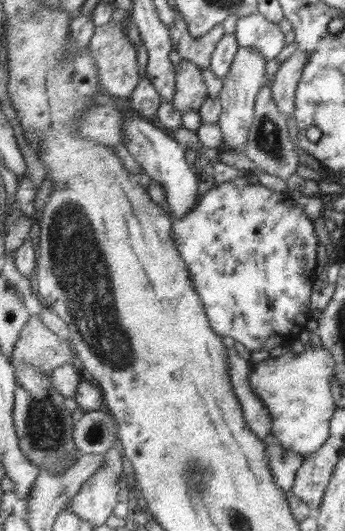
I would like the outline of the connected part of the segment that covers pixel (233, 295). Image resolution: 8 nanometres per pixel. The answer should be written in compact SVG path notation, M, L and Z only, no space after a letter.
M235 177L233 180L216 183L209 188L197 202L195 208L180 219L172 219L170 228L173 244L189 273L188 277L191 279L201 305L203 305L205 317L209 320L209 327L213 329L213 333L219 337L227 336L233 339L250 352L259 350L269 352L277 346L289 346L297 340L298 335L306 328L307 321L311 317L309 291L311 290L311 284L317 283L316 273L318 270L315 262L315 248L317 248L318 242L313 231L313 223L309 221L298 204L295 204L287 195L266 188L260 183L252 184L245 177Z

